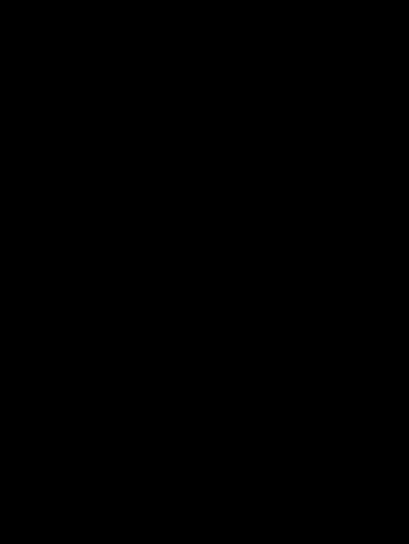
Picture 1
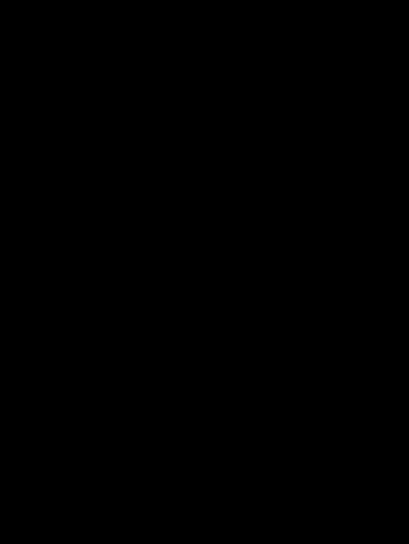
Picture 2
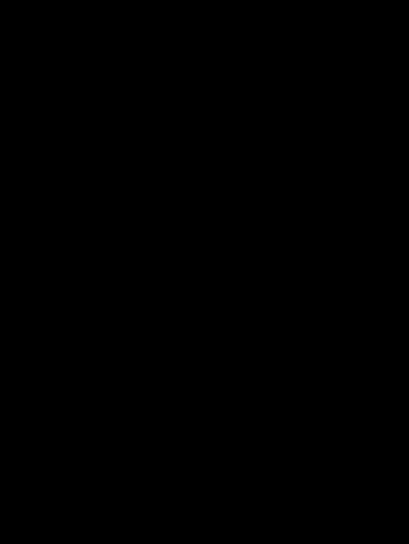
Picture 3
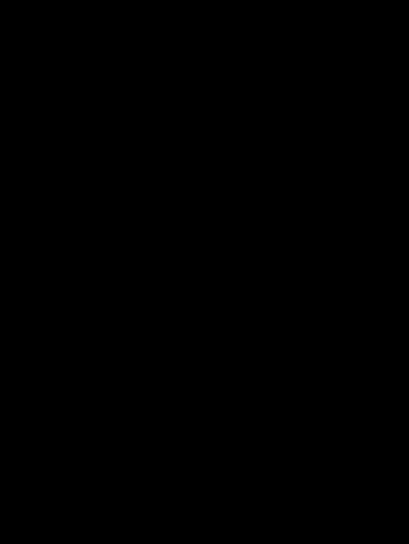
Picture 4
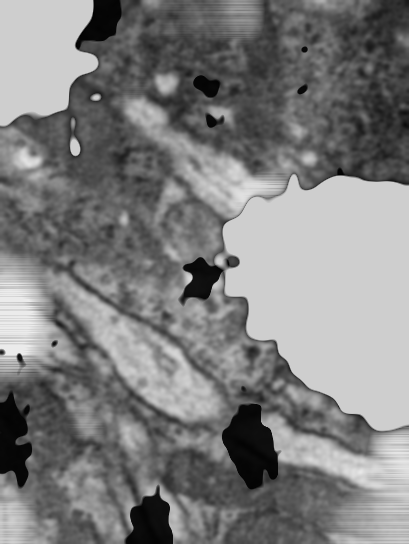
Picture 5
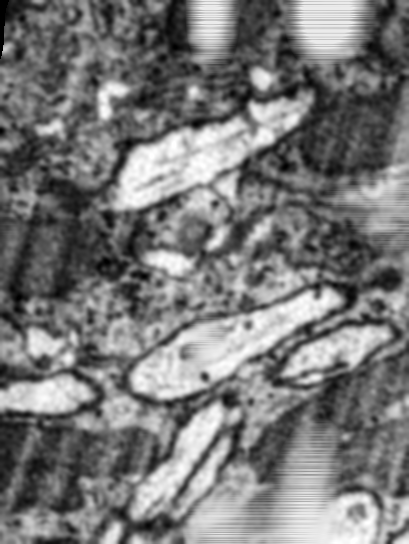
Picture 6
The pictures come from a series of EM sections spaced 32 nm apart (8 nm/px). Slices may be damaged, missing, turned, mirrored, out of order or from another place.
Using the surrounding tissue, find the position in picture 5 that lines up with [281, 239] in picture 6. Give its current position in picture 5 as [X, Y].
[106, 230]

